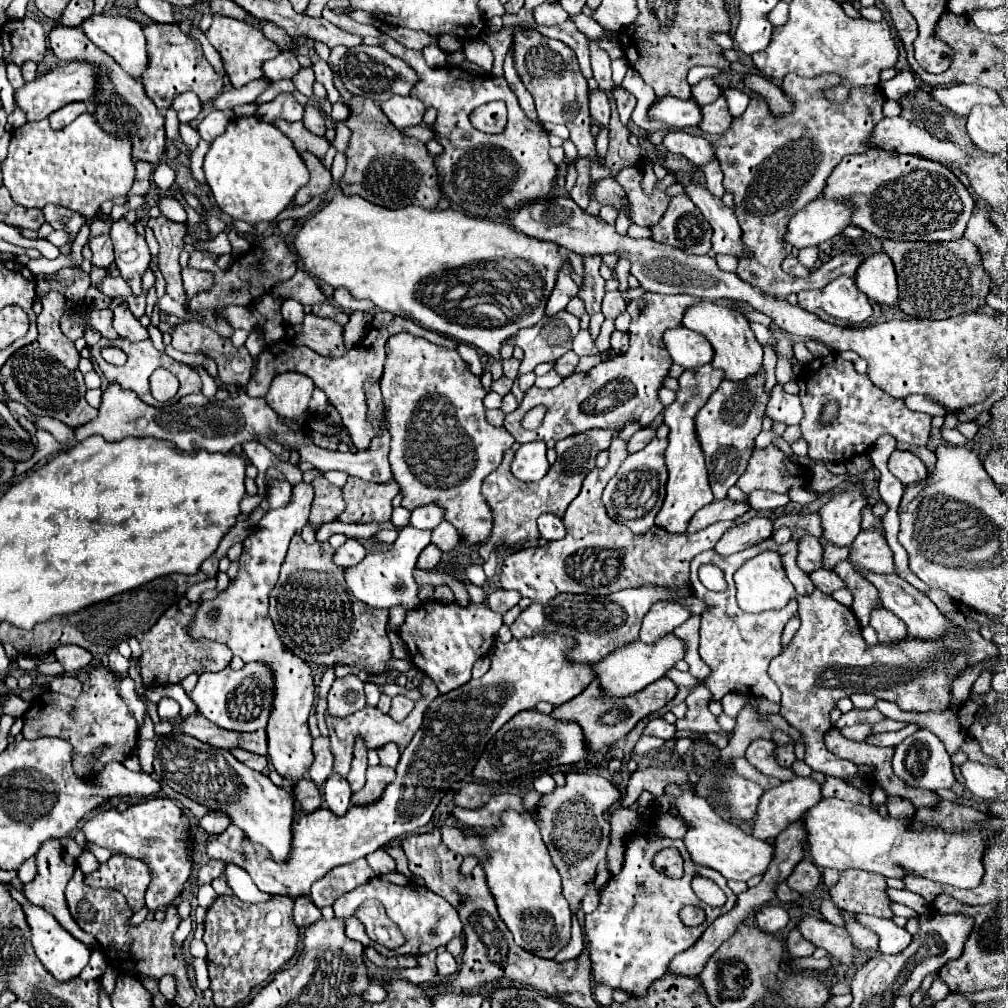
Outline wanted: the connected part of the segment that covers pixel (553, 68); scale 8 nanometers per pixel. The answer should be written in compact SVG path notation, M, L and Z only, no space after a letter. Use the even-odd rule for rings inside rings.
M518 30L512 40L512 56L514 56L514 66L528 88L528 92L536 100L536 110L540 122L564 122L570 130L570 140L576 144L580 156L592 156L594 166L592 166L592 180L606 178L610 172L606 166L598 164L594 140L590 134L590 110L588 110L588 84L586 78L582 76L578 64L576 64L576 54L572 48L568 48L560 40L552 40L542 36L538 30Z

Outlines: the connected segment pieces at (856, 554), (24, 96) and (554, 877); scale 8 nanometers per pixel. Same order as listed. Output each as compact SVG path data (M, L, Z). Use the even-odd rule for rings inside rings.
M882 526L862 530L850 546L850 562L878 574L896 574L894 554Z
M70 62L70 64L58 66L58 68L50 70L50 72L46 72L44 76L38 76L32 82L26 82L20 90L16 90L14 98L16 98L18 108L26 114L28 122L44 120L54 110L60 110L68 102L88 100L88 96L92 96L92 92L96 90L96 76L98 76L96 68L92 68L88 64L80 64L80 62Z
M506 810L502 814L502 826L484 832L484 836L484 844L490 850L484 872L500 916L514 934L518 946L540 958L552 960L570 942L572 914L568 900L562 896L562 878L552 862L548 846L540 836L540 830L530 814Z

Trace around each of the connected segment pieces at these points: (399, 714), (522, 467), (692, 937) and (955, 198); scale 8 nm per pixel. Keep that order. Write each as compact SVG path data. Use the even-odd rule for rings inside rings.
M398 694L398 696L394 696L392 698L392 708L390 708L390 716L394 718L394 720L404 720L412 710L414 710L414 700L412 698L408 698L408 696L404 696L404 694Z
M534 440L522 444L512 462L512 474L522 482L536 482L548 472L550 464L546 460L546 442Z
M650 808L646 812L646 820L642 820L644 830L630 832L624 838L624 864L622 872L608 880L608 884L600 890L600 904L592 914L586 914L584 928L590 938L592 950L592 976L596 984L610 986L614 990L624 990L628 994L646 998L650 986L656 982L656 978L664 976L670 970L670 962L676 954L688 950L696 944L696 940L702 936L702 932L720 916L732 910L736 904L736 894L726 886L726 880L720 876L720 872L714 872L708 866L698 866L690 860L690 854L682 840L670 840L662 836L650 834L650 822L654 824L656 812ZM664 848L678 848L682 852L684 862L684 876L682 878L668 878L666 874L658 872L652 862L654 856ZM692 876L708 876L714 880L724 892L726 892L726 904L720 908L708 906L690 888ZM684 906L698 906L706 912L706 920L700 926L686 926L680 920L680 910Z
M872 150L860 156L846 156L832 172L822 192L826 200L848 202L852 208L850 224L862 228L864 232L880 240L908 240L908 242L944 242L960 240L964 236L966 224L974 210L974 200L968 188L958 180L958 176L940 162L932 162L920 156L904 156L892 150Z

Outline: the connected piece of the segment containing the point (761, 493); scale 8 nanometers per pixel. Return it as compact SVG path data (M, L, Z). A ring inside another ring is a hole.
M754 490L748 494L748 502L756 510L774 510L785 506L790 501L787 494L770 492L770 490Z

